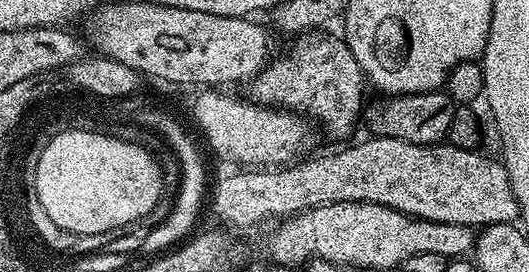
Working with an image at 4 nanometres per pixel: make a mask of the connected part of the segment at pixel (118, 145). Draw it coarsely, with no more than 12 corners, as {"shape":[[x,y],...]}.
{"shape":[[101,131],[54,136],[38,200],[57,231],[109,232],[163,188],[153,151]]}

